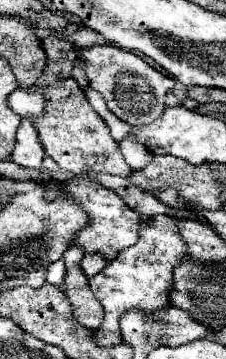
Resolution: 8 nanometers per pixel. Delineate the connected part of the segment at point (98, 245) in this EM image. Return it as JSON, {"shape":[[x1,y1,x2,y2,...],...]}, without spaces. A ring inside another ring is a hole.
{"shape":[[79,177,79,179,71,179,71,181,65,181,61,187,65,187,67,193,71,193,79,203,81,207,87,211,89,215,89,225,79,231,79,235,75,235,75,245,83,247,85,253,101,253,101,255,107,255,107,259,115,259,115,255,125,249,125,247,131,247,137,239,137,229,139,229,139,213,133,211,131,207,125,205,125,201,111,189,87,179,87,177]]}

